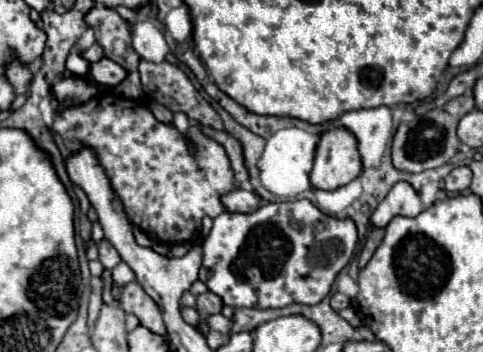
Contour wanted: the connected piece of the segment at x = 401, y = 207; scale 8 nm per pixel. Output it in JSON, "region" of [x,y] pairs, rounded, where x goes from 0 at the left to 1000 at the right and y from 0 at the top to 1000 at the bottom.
{"region":[[[826,514],[814,526],[805,554],[785,577],[785,588],[768,611],[768,639],[772,645],[797,645],[814,616],[834,611],[834,616],[863,616],[867,605],[880,599],[880,582],[872,577],[863,543],[855,526]]]}

